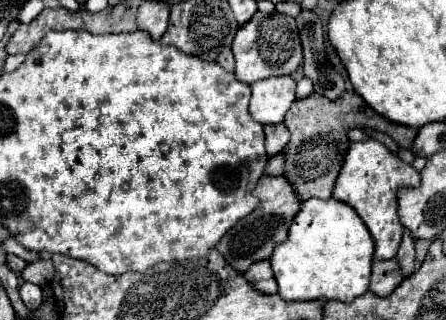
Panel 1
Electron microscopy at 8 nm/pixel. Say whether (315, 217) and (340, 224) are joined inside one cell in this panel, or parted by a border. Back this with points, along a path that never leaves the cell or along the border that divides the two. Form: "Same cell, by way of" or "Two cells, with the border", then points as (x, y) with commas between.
Same cell, by way of (329, 219)

